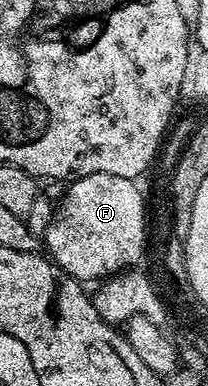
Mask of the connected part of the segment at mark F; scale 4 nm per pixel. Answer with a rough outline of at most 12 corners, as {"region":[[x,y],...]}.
{"region":[[131,178],[71,180],[44,238],[83,283],[137,266],[146,205]]}

